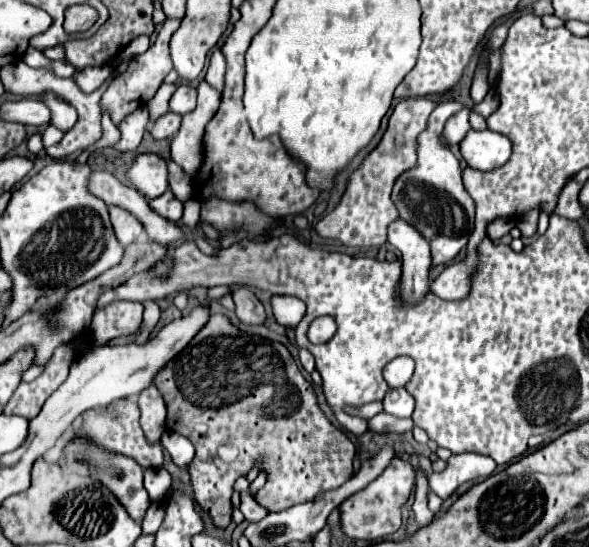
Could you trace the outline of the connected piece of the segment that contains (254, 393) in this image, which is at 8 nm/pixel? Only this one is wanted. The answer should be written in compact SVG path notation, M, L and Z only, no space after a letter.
M211 315L191 343L159 371L155 385L167 403L167 429L189 437L195 447L195 457L189 463L193 497L209 511L217 527L227 527L231 521L231 491L235 479L247 475L257 461L261 461L261 469L267 471L267 483L257 491L255 499L267 511L283 511L299 503L315 501L317 495L339 489L353 475L355 445L319 411L313 387L299 373L287 347L247 335L243 337L225 315Z

